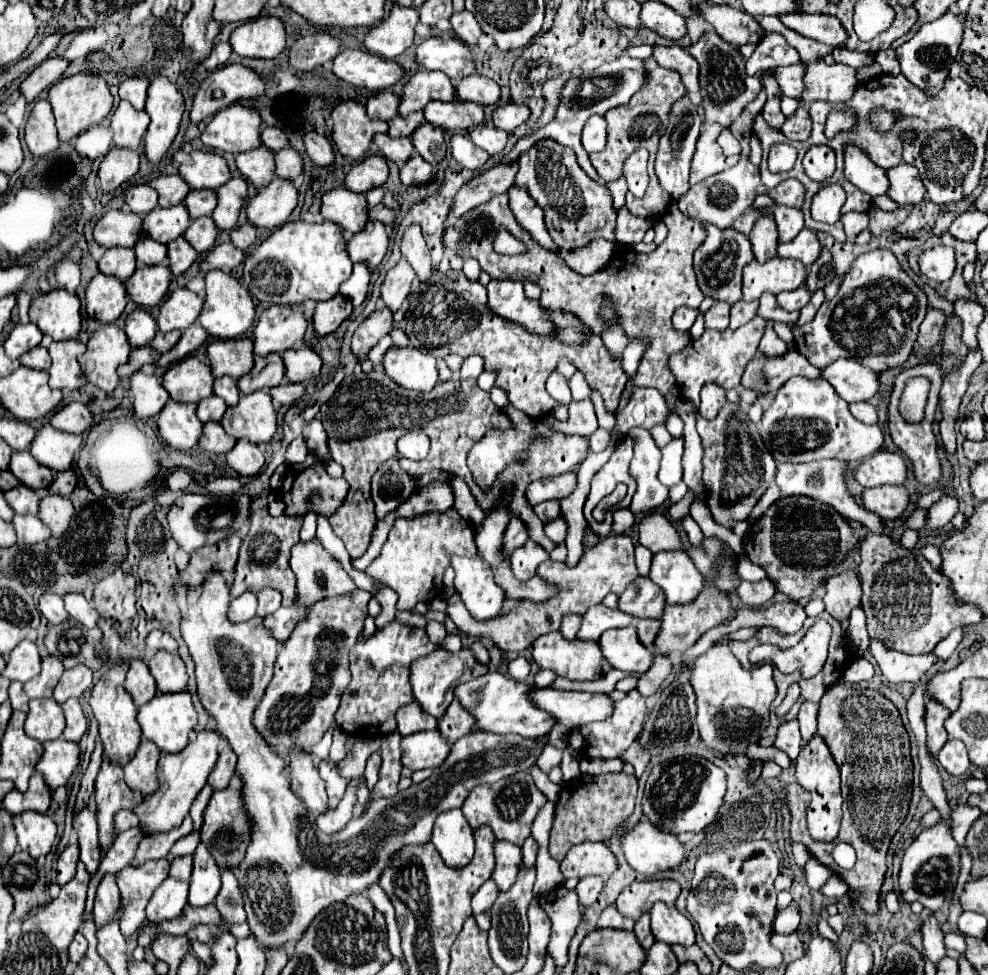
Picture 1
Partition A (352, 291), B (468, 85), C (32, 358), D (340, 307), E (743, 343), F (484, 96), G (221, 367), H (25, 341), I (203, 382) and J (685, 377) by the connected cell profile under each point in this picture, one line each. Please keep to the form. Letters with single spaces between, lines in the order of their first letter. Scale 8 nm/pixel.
A
B F
C
D
E J
G
H
I

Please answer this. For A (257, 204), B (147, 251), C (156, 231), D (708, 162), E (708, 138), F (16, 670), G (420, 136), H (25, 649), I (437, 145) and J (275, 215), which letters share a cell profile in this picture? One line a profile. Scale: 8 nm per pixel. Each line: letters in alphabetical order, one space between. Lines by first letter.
A J
B
C
D E
F H
G I

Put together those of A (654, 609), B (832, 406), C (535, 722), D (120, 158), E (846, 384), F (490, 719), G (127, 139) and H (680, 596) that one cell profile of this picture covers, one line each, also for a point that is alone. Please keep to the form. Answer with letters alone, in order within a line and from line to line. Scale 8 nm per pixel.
A
B
C F
D
E
G
H

